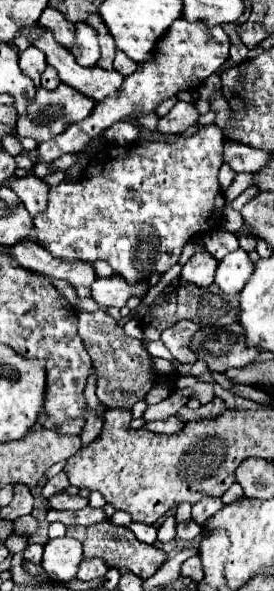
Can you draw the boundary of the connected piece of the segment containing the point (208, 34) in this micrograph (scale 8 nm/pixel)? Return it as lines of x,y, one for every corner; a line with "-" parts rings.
177,20
165,38
157,44
155,58
137,66
137,70
125,78
123,88
119,90
117,98
105,98
99,102
93,112
77,124
71,124
63,134
55,136
53,140
41,142
37,146
37,162
53,162
61,158
63,154
69,152
81,152
91,140
95,140
103,130
113,126
119,120
127,120
139,110
141,114
155,112
155,106
161,100
167,100
175,96
181,90
195,90
199,84
203,84
227,58
229,58
229,38
223,32
221,26
207,28
203,22
187,22
187,20

